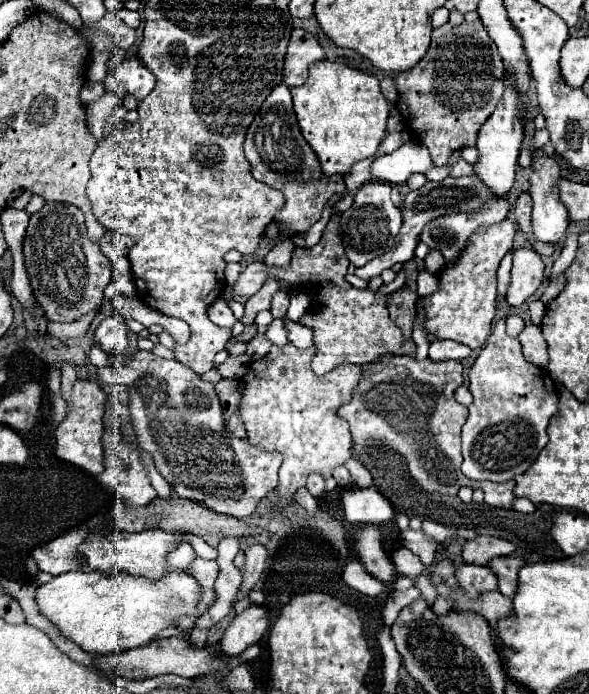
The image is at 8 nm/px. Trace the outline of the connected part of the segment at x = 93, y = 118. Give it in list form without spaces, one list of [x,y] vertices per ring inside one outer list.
[[[105,91],[101,99],[97,99],[93,105],[87,107],[89,131],[97,141],[101,141],[105,135],[109,135],[109,131],[113,127],[111,113],[113,113],[117,103],[119,103],[119,97],[115,93],[111,93],[111,91]]]

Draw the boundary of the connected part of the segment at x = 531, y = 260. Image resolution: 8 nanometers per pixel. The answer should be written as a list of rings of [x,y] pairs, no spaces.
[[[515,249],[513,251],[513,271],[511,271],[511,287],[507,293],[507,303],[511,307],[519,307],[531,295],[539,291],[543,285],[543,261],[533,249]]]

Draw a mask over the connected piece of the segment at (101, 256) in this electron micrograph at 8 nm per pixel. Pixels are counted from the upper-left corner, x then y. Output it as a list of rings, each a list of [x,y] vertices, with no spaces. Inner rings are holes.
[[[45,203],[37,215],[31,215],[23,255],[33,295],[49,321],[71,323],[89,313],[89,309],[97,309],[103,301],[103,289],[113,279],[109,257],[89,243],[81,211],[67,203]]]

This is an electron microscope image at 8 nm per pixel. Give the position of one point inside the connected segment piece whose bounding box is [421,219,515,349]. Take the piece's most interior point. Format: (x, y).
(463, 307)

